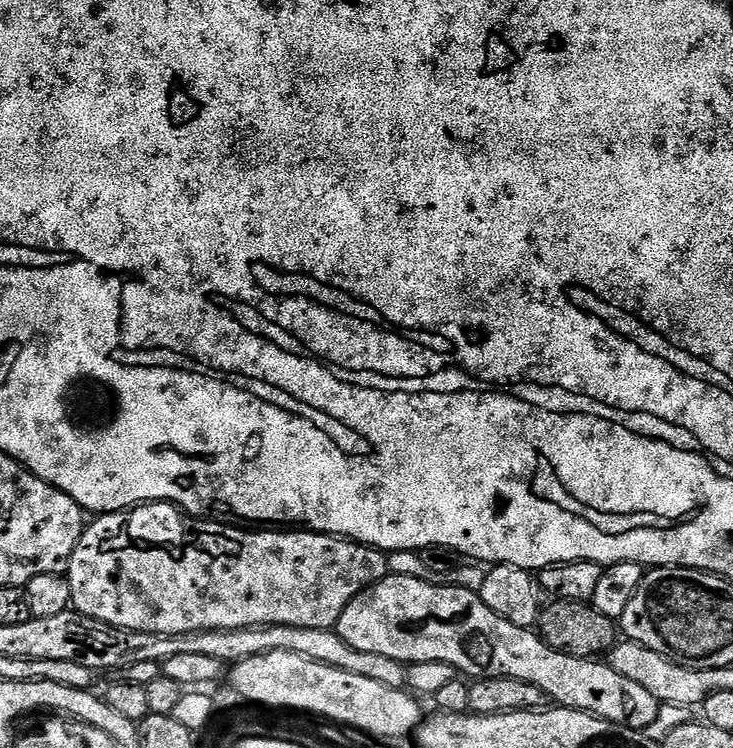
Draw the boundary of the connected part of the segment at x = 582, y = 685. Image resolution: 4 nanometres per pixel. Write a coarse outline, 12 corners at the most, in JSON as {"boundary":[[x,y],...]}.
{"boundary":[[389,574],[334,630],[405,666],[518,678],[645,730],[661,708],[608,663],[554,650],[480,593]]}

